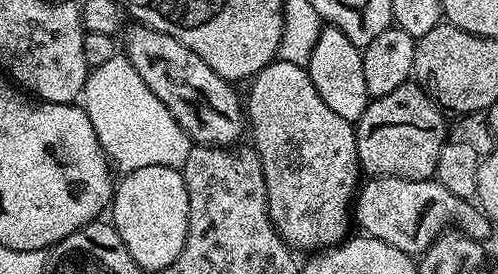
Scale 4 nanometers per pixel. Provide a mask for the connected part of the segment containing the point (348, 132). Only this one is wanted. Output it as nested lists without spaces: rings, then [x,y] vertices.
[[[273,60],[255,75],[252,84],[248,98],[246,94],[246,118],[250,123],[251,145],[260,155],[266,176],[266,200],[272,226],[285,245],[296,252],[319,252],[340,245],[349,237],[350,211],[362,182],[353,123],[342,120],[342,116],[322,104],[322,96],[318,96],[318,88],[314,88],[307,69],[298,64]]]

